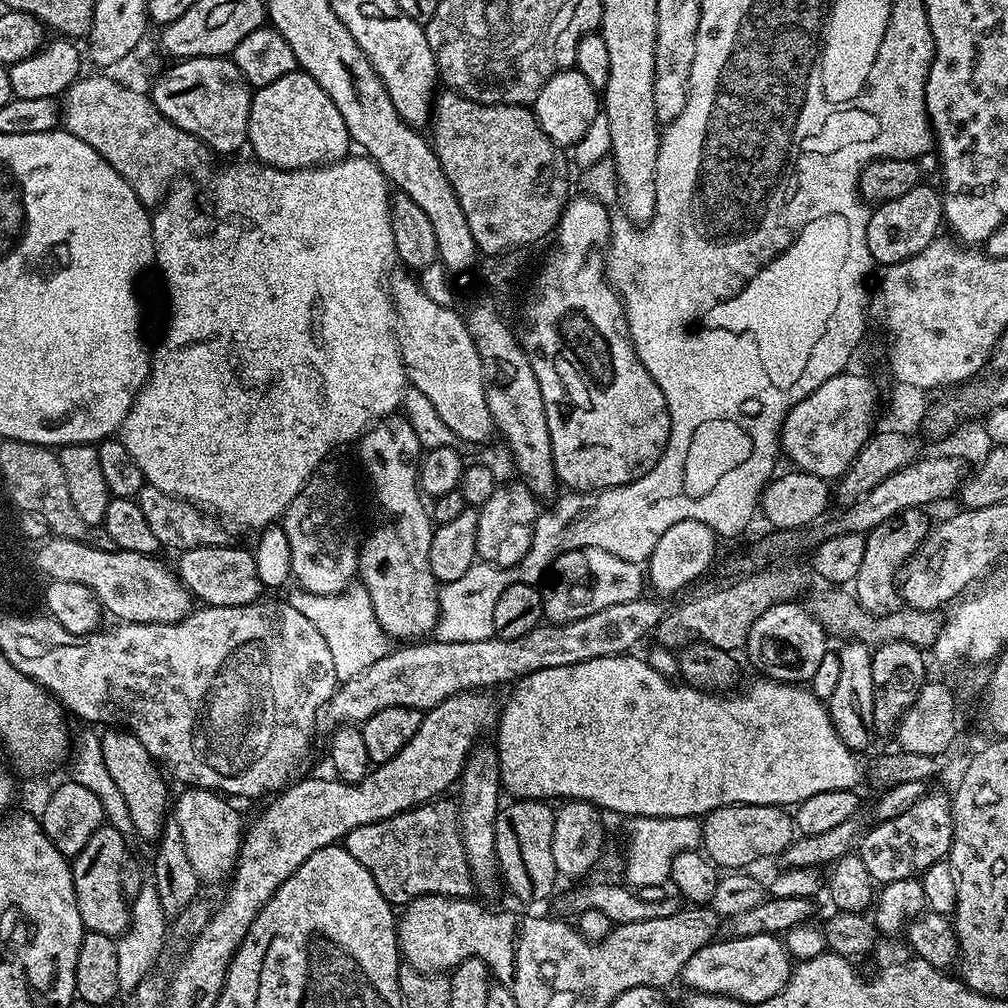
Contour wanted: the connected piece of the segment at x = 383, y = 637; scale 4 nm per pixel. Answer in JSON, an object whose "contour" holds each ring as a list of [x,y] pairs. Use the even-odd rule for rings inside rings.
{"contour":[[[352,584],[334,595],[316,595],[299,586],[286,594],[287,602],[298,614],[303,614],[318,629],[318,634],[326,641],[330,654],[333,655],[335,676],[343,682],[354,678],[372,666],[379,659],[391,652],[392,640],[381,629],[381,624],[374,614],[373,604],[363,585]]]}

